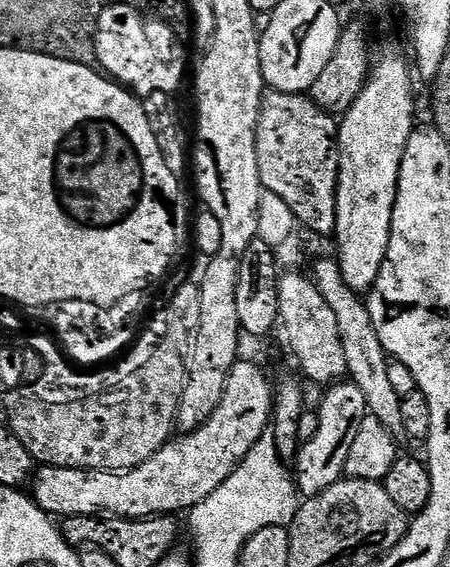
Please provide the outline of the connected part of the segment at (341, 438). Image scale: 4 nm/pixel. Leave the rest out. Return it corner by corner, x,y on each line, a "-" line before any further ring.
339,380
329,387
330,390
322,398
322,407
316,410
318,427
312,440
301,443
296,459
296,481
299,495
311,498
332,484
343,481
346,473
348,451
356,441
356,432
360,432
360,424
368,416
364,392
353,380

